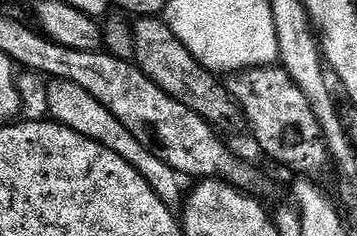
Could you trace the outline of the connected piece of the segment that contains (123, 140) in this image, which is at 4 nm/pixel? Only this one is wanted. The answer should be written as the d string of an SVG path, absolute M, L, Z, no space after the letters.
M51 79L46 92L46 104L50 112L49 117L59 125L66 126L86 139L92 139L108 148L109 151L116 152L126 163L132 164L140 172L142 178L160 196L162 203L172 211L178 212L185 207L185 202L189 198L194 187L194 180L186 173L176 173L170 165L165 165L155 156L154 152L139 138L135 137L130 130L124 128L116 120L110 110L104 108L95 97L79 85L70 81L60 81Z

